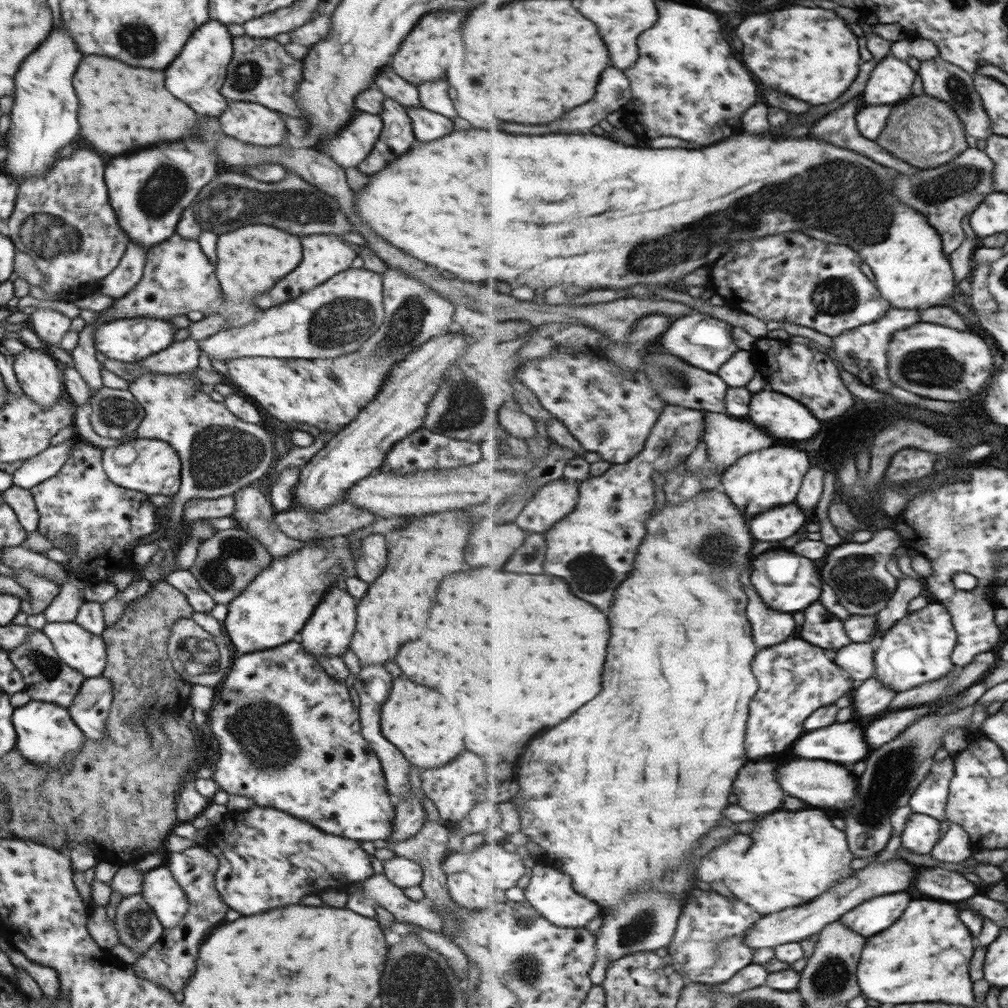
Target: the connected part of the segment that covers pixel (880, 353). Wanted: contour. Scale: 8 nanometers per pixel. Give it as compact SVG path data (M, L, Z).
M891 308L891 314L887 314L885 318L879 317L877 321L871 324L858 326L834 337L834 343L827 349L827 352L831 358L838 360L842 364L845 371L858 376L863 384L885 392L895 385L891 379L888 366L891 339L899 330L905 330L905 328L917 324L917 322L921 322L921 312L919 310L897 310L897 308Z

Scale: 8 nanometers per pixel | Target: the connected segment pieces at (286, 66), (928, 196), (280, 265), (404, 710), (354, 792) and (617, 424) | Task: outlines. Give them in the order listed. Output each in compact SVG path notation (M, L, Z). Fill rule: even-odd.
M239 35L232 37L231 44L232 57L226 66L225 80L220 93L232 101L254 102L283 112L287 116L299 118L301 110L293 102L292 94L296 91L297 82L302 78L301 62L288 55L283 45L273 38Z
M969 147L962 152L955 160L937 168L920 169L915 174L903 174L896 179L899 190L899 198L903 202L909 202L913 210L921 212L930 222L931 226L938 231L943 240L943 250L950 260L950 254L963 245L965 241L965 230L963 220L973 215L979 205L993 194L995 190L994 170L995 161L987 154L986 149ZM909 194L909 196L907 196Z
M251 224L237 228L233 232L221 234L217 238L217 262L215 262L215 276L223 290L224 301L215 312L225 318L222 329L230 329L246 325L260 314L260 308L251 304L253 296L265 292L273 286L279 278L291 272L301 260L301 246L299 238L287 232L281 232L273 226L265 224Z
M399 676L391 682L391 690L387 702L381 706L379 718L383 738L387 738L407 758L409 765L420 770L444 766L463 750L463 742L459 738L459 714L455 714L455 706L451 706L451 702L447 702L447 698L443 698L437 690L417 686L407 678Z
M293 640L285 644L274 646L271 650L261 650L253 654L243 654L235 658L230 664L227 674L220 682L219 696L209 708L207 713L209 719L209 731L213 734L219 748L219 758L215 762L214 771L211 779L217 783L220 790L226 794L238 794L252 800L255 805L260 807L271 807L281 812L287 812L291 816L315 826L319 831L353 841L367 842L373 840L386 840L393 834L394 806L389 800L386 789L385 779L370 744L362 737L359 732L358 710L353 708L351 698L349 698L347 687L344 681L338 681L325 674L324 668L301 646L301 643Z
M554 353L530 360L521 365L517 376L524 382L543 402L546 409L555 417L563 421L573 436L586 448L587 451L598 453L605 461L612 464L623 464L638 456L646 447L647 439L654 430L659 417L667 406L652 386L652 382L642 369L622 370L614 366L610 360L597 358L591 360L590 353Z

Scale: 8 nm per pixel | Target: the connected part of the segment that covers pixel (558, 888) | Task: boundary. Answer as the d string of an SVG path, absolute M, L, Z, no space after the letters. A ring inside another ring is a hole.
M530 864L530 873L524 883L529 901L547 920L562 927L586 927L595 917L602 915L601 907L589 897L579 894L570 874L551 866Z

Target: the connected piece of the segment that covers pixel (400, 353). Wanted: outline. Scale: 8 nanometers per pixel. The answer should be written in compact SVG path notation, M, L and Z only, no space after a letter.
M391 268L381 276L384 319L357 350L333 359L244 357L225 360L231 382L253 400L257 408L263 408L285 424L300 422L320 431L339 432L373 400L396 362L405 359L419 344L452 329L453 305L435 290Z

